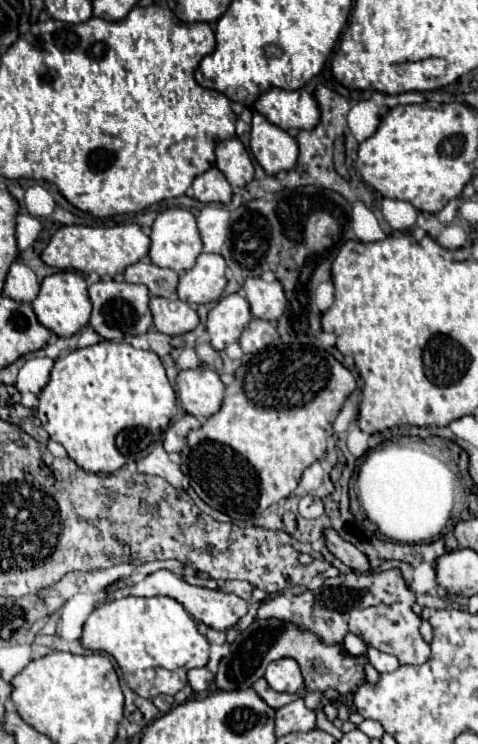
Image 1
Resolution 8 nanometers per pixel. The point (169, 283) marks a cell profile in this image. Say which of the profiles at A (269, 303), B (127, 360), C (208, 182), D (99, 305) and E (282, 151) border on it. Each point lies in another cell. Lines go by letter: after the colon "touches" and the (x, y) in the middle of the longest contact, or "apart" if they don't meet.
A: apart
B: apart
C: apart
D: touches (138, 283)
E: apart

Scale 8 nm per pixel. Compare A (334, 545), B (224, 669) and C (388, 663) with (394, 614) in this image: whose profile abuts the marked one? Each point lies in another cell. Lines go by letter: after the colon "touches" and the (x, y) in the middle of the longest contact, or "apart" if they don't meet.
A: touches (360, 572)
B: touches (301, 628)
C: touches (384, 652)

